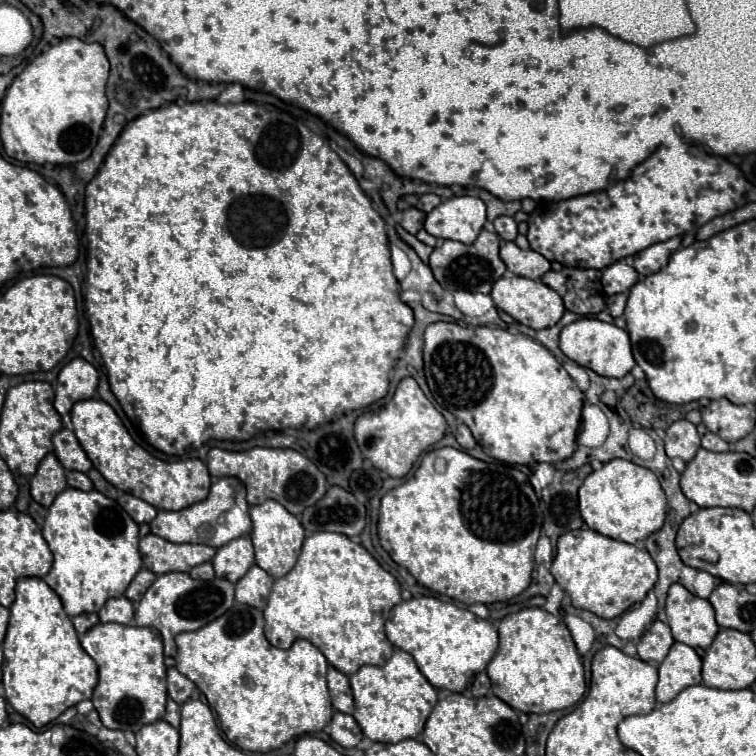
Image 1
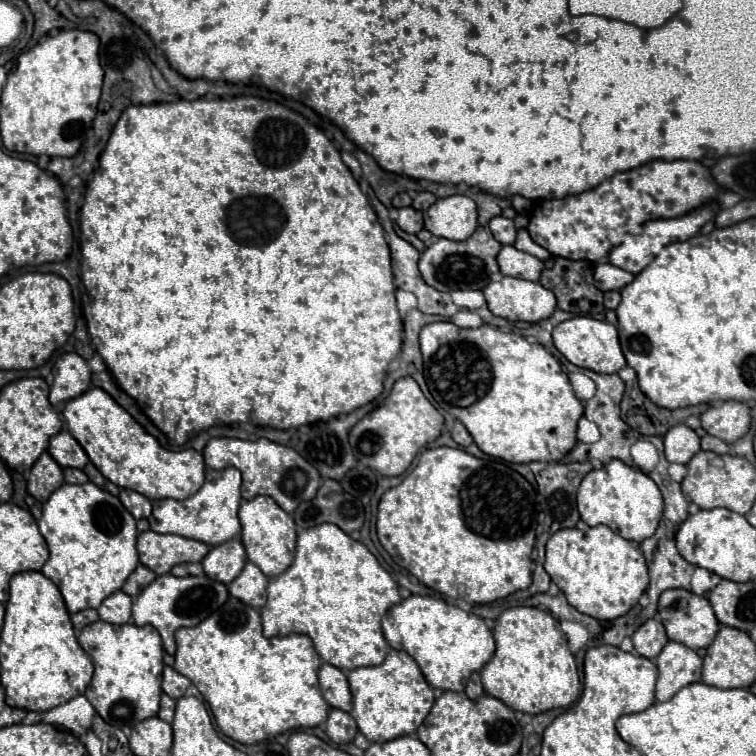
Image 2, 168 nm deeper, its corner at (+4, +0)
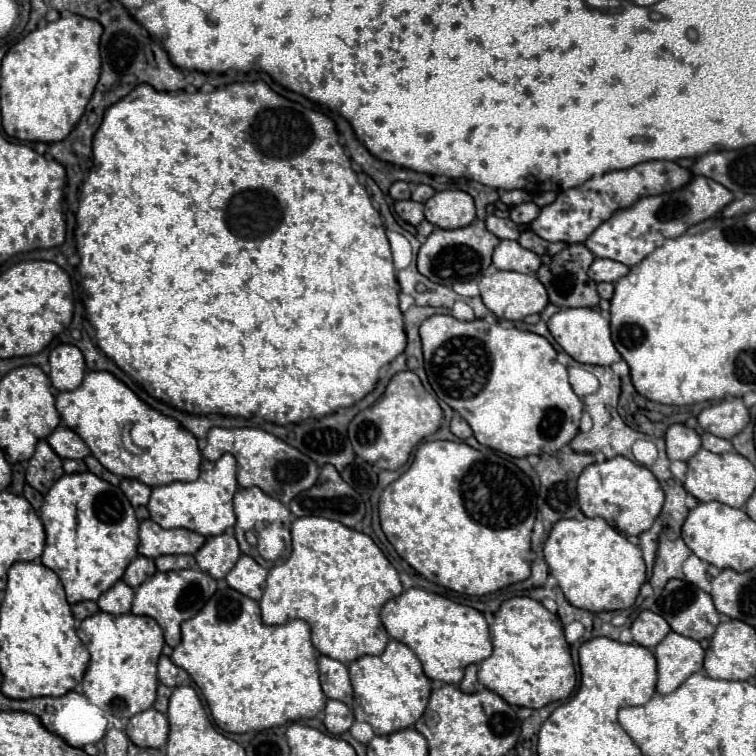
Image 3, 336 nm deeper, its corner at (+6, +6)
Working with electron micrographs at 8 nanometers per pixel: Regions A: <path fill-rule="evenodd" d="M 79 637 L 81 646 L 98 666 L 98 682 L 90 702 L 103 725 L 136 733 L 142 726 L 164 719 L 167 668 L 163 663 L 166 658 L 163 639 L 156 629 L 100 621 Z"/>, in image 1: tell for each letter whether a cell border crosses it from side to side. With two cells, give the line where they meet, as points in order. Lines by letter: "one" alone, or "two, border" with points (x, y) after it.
A: one

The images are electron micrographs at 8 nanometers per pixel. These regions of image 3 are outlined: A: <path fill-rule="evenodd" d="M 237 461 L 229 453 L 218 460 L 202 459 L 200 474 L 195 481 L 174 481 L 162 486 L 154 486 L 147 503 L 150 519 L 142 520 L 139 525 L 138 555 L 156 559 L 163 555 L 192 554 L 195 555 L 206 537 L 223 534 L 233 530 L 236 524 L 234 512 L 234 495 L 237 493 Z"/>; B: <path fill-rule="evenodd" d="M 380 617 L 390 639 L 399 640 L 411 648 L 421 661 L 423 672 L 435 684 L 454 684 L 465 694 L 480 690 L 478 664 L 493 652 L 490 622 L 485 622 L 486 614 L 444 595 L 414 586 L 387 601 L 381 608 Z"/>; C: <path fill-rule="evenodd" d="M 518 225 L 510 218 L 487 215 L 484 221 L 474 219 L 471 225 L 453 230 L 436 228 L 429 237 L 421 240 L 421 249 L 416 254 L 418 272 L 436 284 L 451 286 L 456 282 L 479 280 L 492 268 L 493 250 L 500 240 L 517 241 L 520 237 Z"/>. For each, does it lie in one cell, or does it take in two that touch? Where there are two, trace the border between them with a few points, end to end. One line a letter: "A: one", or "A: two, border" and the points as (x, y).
A: two, border (150, 519), (165, 528), (185, 527), (201, 533), (205, 537)
B: two, border (477, 665), (471, 663), (463, 671), (462, 677), (456, 685)
C: two, border (484, 221), (484, 225), (500, 239)

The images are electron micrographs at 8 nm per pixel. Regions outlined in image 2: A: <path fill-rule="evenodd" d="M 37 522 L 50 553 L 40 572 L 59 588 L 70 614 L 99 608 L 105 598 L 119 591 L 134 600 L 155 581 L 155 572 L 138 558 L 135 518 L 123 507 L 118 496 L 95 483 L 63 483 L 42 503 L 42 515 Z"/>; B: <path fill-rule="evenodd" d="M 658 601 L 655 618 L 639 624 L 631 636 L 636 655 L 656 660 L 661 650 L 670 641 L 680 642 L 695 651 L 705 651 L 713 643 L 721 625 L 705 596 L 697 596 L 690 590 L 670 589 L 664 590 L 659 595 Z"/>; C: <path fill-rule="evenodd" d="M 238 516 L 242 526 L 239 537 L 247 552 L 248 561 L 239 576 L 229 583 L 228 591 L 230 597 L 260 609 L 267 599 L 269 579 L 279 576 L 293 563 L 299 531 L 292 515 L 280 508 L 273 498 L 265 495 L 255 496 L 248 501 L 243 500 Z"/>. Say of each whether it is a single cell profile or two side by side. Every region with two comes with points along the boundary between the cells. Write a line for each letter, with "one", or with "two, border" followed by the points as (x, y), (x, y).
A: two, border (139, 562), (122, 583), (120, 590)
B: two, border (655, 618), (662, 623), (669, 641)
C: two, border (248, 561), (252, 561), (270, 577)

